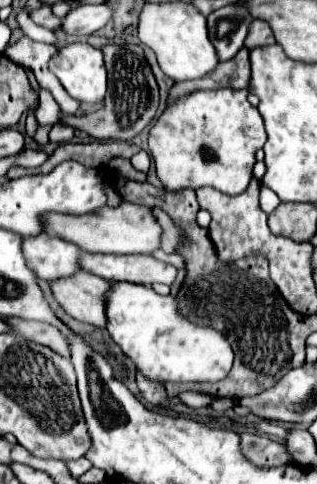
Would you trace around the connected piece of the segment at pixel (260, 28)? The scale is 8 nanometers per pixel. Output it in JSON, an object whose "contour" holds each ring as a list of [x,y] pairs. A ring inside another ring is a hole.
{"contour":[[[255,19],[249,27],[245,47],[251,49],[251,47],[259,47],[259,45],[273,45],[273,43],[275,43],[275,35],[273,35],[271,25],[263,19]]]}

